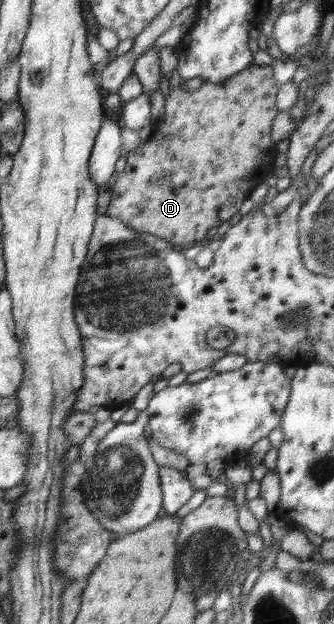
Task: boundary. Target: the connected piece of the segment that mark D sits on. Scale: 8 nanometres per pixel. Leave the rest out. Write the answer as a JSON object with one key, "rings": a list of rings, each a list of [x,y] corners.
{"rings":[[[252,63],[240,73],[227,78],[221,84],[205,81],[201,87],[195,90],[184,88],[184,83],[177,87],[171,87],[166,99],[165,117],[155,124],[155,129],[147,140],[143,140],[143,143],[127,152],[125,169],[118,174],[118,179],[112,187],[111,200],[106,215],[119,219],[124,225],[127,224],[127,228],[133,228],[138,232],[149,232],[149,234],[159,238],[165,238],[167,242],[171,242],[173,245],[191,244],[191,242],[199,241],[207,242],[208,230],[218,227],[222,222],[236,219],[241,204],[249,196],[250,192],[257,184],[263,183],[267,176],[275,170],[274,161],[278,152],[275,148],[276,144],[271,140],[271,125],[273,125],[273,119],[279,112],[276,107],[277,91],[278,86],[273,78],[272,66],[255,63]]]}

